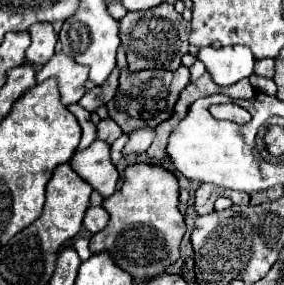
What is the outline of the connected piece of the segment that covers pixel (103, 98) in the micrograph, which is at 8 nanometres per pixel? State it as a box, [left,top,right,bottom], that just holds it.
[79,67,119,111]

